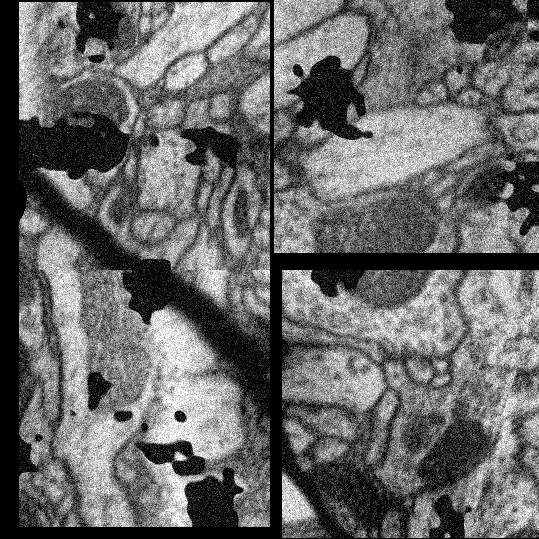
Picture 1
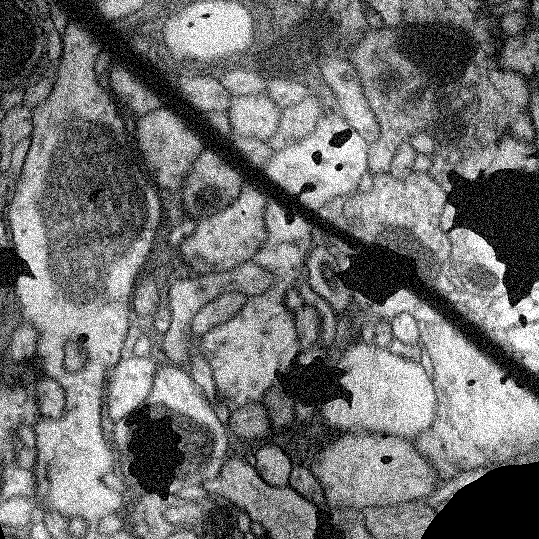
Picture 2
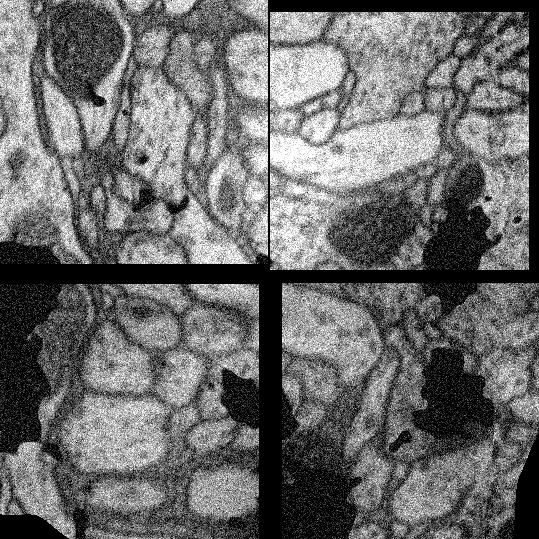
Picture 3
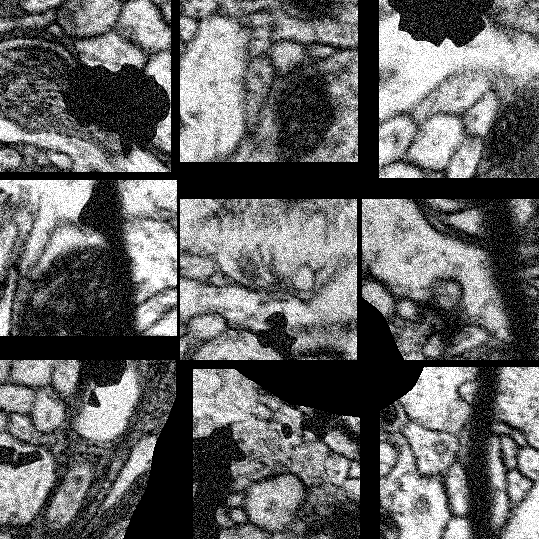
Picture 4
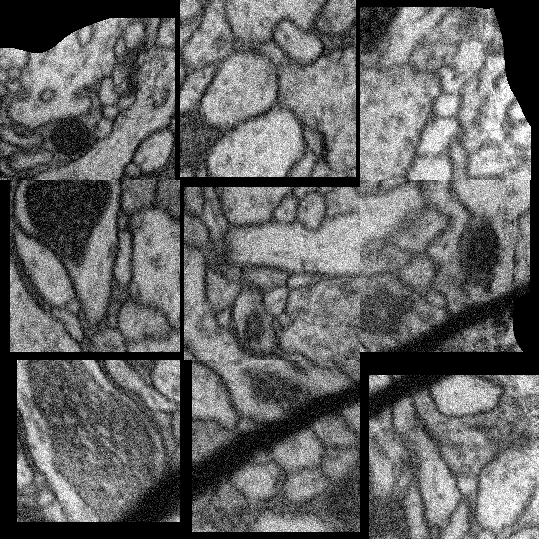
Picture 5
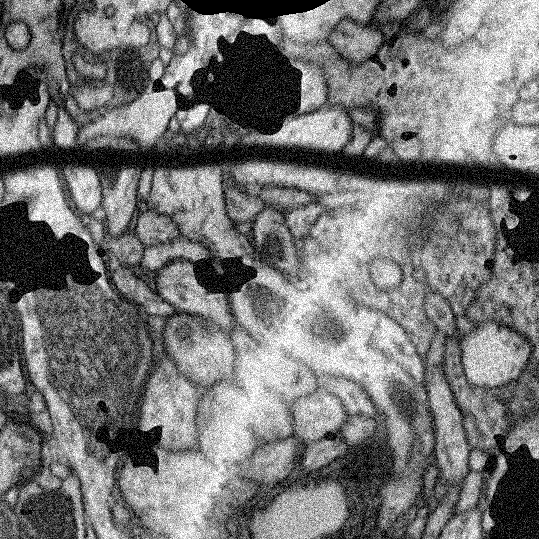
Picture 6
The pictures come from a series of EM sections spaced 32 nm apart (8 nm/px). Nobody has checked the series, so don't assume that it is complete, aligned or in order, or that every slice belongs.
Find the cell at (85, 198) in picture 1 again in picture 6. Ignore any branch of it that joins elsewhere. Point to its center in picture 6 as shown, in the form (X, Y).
(85, 185)

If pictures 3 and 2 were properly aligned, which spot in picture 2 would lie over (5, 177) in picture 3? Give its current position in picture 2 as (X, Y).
(59, 348)

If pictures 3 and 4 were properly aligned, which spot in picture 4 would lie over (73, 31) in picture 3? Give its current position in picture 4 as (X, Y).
(44, 326)

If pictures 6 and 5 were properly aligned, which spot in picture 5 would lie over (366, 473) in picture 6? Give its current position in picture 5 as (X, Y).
(349, 509)

